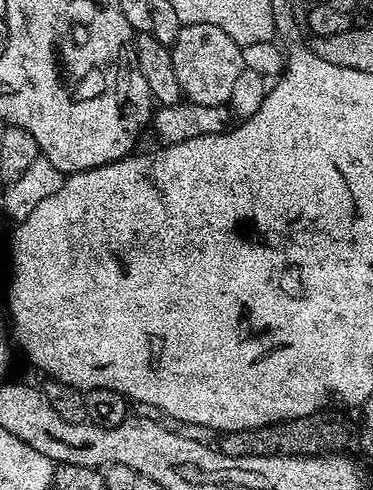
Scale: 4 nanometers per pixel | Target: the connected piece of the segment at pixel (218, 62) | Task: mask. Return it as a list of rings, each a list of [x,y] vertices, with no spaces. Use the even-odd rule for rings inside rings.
[[[183,24],[170,48],[172,70],[183,97],[200,106],[229,105],[234,83],[243,70],[242,49],[243,45],[233,40],[228,32],[220,30],[220,26]]]

